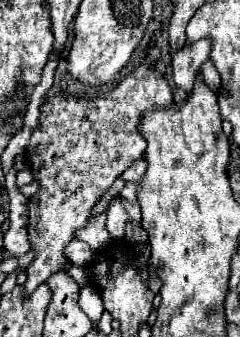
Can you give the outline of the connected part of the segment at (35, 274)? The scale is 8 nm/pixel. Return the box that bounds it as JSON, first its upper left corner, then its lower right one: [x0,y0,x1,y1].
[25,66,173,292]

